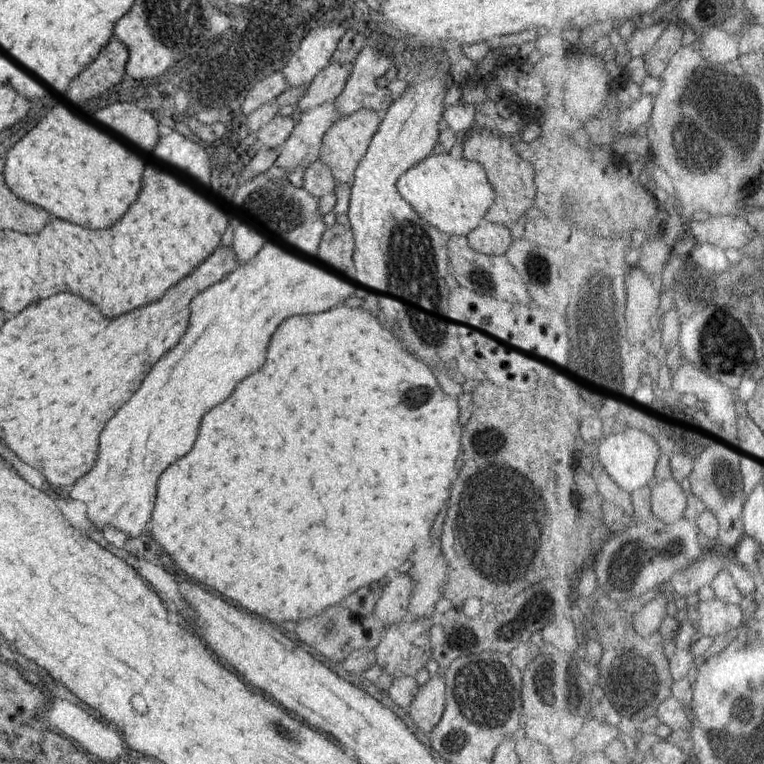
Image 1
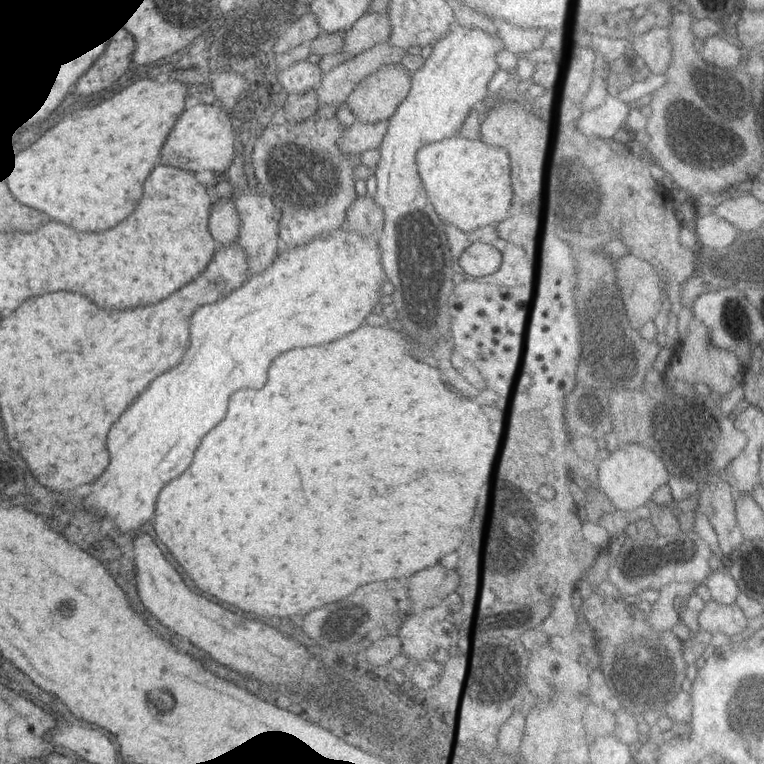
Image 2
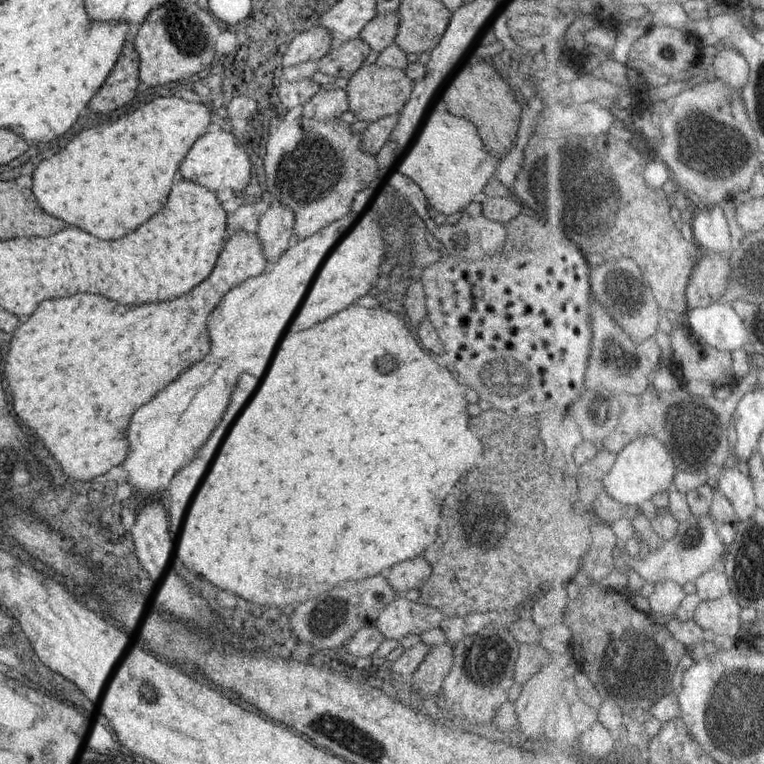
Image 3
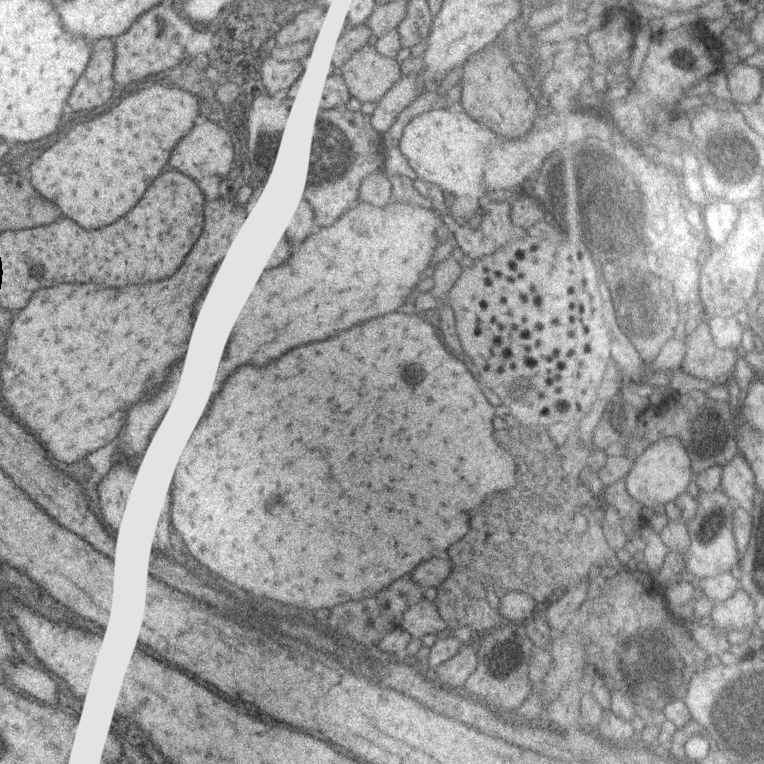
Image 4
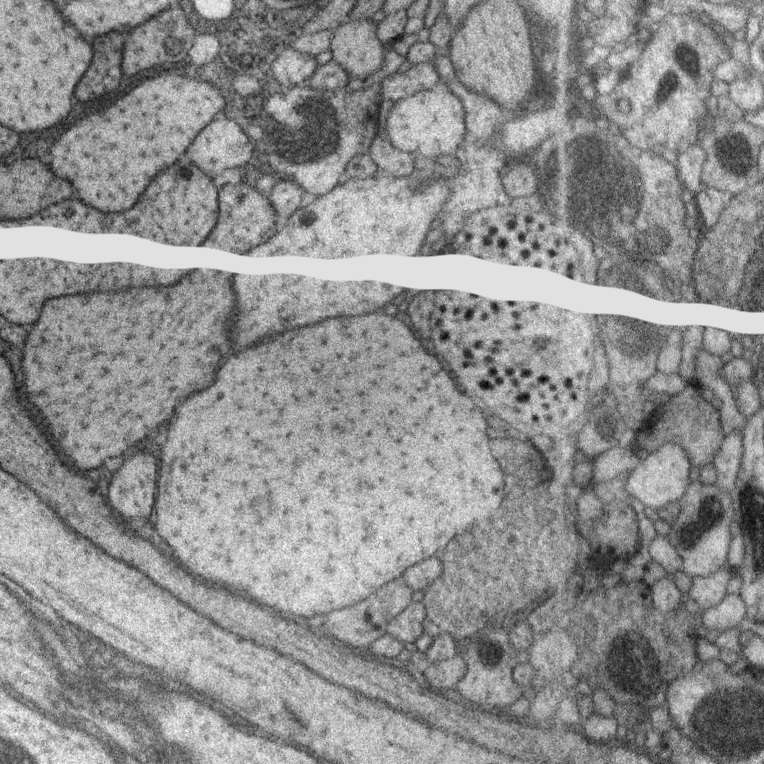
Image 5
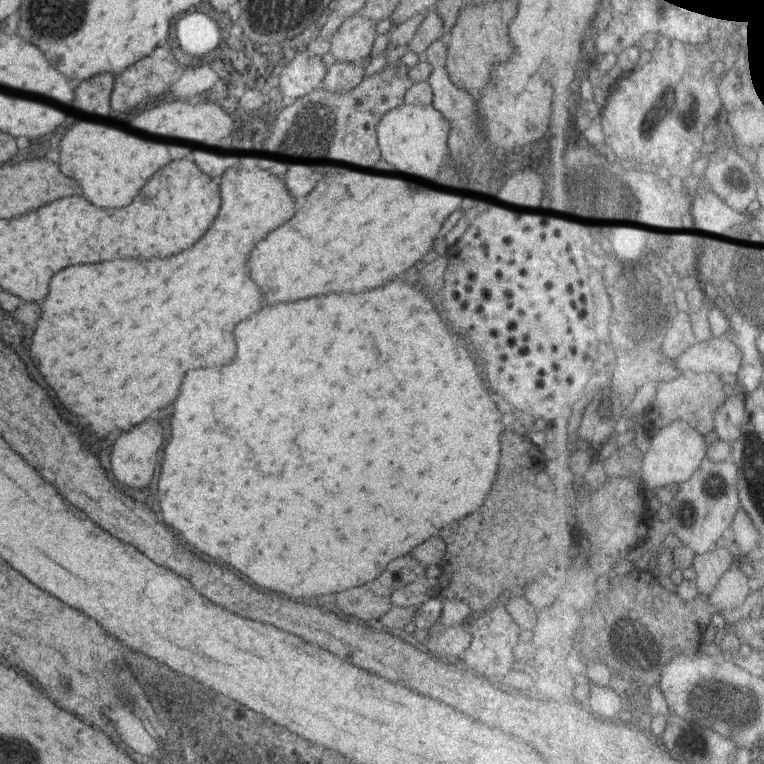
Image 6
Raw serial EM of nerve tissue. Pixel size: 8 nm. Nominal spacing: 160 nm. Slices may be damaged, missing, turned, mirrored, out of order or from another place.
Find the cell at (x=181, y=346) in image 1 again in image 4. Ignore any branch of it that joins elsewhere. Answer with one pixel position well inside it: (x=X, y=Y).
(x=363, y=267)

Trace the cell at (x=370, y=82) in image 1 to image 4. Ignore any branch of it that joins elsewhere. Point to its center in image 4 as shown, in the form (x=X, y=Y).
(x=415, y=27)

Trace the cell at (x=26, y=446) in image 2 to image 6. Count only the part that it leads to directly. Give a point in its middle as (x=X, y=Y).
(x=114, y=340)

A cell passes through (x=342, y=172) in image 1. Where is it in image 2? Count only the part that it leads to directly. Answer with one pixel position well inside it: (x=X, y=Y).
(x=376, y=99)

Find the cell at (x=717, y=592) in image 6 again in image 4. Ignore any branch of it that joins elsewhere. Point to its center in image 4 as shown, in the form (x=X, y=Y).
(x=741, y=615)

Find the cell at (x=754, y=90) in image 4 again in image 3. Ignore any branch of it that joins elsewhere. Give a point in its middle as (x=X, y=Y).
(x=734, y=67)

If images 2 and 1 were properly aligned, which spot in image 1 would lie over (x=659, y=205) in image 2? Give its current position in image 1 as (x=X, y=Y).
(x=657, y=221)

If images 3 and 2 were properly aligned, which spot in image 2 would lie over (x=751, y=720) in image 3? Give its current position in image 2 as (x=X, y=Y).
(x=763, y=718)

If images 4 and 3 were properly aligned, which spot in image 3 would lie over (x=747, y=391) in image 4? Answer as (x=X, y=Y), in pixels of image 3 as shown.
(x=737, y=387)

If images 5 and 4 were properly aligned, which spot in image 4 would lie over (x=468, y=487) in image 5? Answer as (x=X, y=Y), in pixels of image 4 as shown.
(x=483, y=485)

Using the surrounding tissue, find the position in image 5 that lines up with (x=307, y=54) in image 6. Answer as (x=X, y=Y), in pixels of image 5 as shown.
(x=310, y=39)

